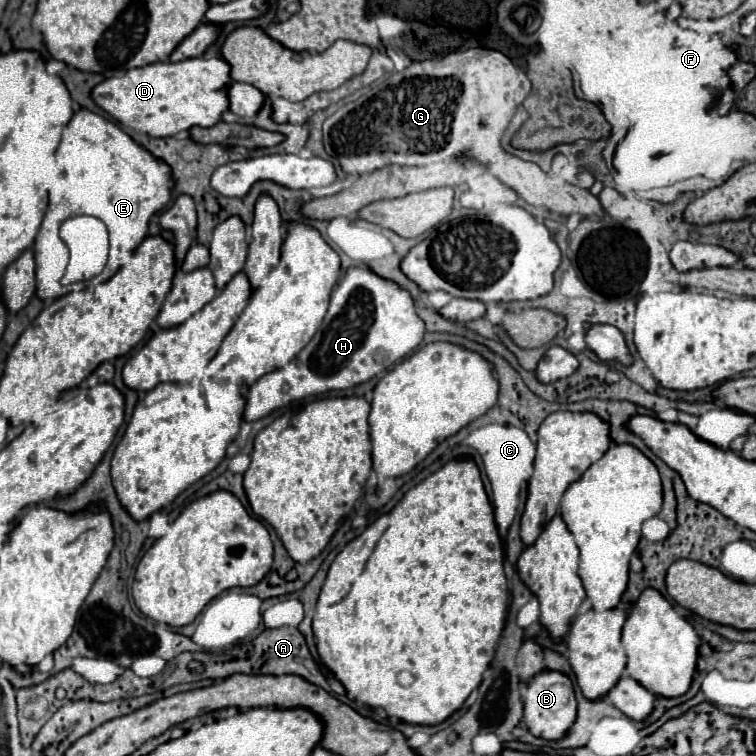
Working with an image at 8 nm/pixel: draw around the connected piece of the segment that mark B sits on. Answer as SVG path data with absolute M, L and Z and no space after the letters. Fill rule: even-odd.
M541 670L537 672L529 682L523 692L525 706L525 724L531 730L531 734L545 738L545 740L559 740L565 736L565 732L571 728L575 722L575 712L577 712L577 700L574 694L573 682L567 674L557 672L557 670Z

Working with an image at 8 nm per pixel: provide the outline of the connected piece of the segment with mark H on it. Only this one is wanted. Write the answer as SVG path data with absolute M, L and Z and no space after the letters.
M351 266L343 272L325 320L311 342L289 364L271 370L249 386L243 418L259 420L293 400L367 382L409 356L421 344L423 334L425 324L417 316L407 290L393 280L377 276L371 268Z

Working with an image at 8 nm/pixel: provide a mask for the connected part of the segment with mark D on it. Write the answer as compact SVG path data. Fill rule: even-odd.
M189 58L181 62L157 62L129 70L125 76L97 84L91 98L111 118L153 138L175 136L191 126L215 126L229 110L231 66L223 58Z

